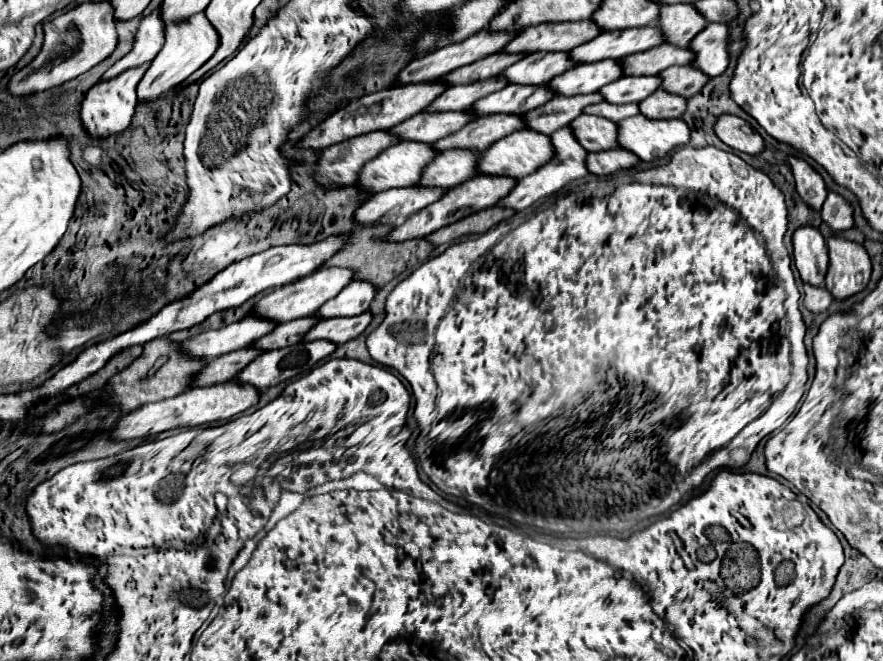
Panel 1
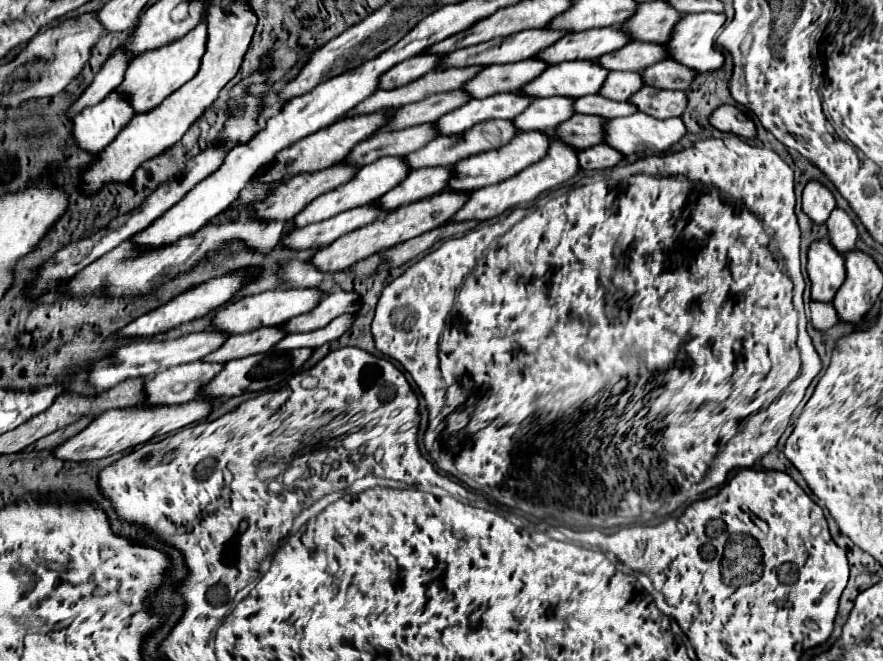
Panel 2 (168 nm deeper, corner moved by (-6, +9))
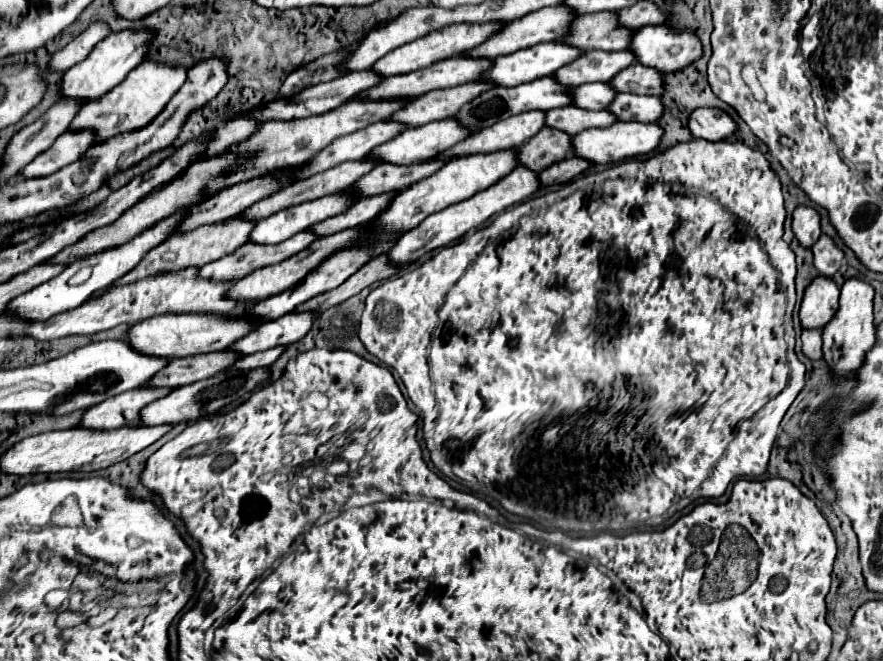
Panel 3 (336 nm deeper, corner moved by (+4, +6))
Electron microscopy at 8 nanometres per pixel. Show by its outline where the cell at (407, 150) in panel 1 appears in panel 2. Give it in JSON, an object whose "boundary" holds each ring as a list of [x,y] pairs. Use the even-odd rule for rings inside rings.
{"boundary":[[[383,157],[363,169],[359,169],[351,181],[343,183],[341,187],[337,187],[335,191],[329,191],[317,199],[313,199],[307,207],[303,207],[295,217],[293,217],[293,229],[301,229],[307,227],[311,223],[319,223],[325,219],[331,219],[343,211],[355,209],[355,207],[363,207],[373,203],[375,199],[379,199],[381,195],[385,195],[387,191],[391,191],[393,187],[397,187],[397,183],[401,183],[405,179],[405,175],[409,173],[409,167],[405,167],[405,161],[401,157]]]}

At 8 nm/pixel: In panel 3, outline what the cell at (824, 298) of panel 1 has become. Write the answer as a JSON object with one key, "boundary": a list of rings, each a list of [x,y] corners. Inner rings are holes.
{"boundary":[[[803,330],[801,340],[803,340],[803,352],[811,360],[817,360],[823,356],[821,354],[821,330]]]}

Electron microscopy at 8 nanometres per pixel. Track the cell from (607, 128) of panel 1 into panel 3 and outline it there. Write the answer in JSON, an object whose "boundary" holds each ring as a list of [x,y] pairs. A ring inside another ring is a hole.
{"boundary":[[[549,126],[541,128],[525,146],[519,148],[519,162],[535,172],[545,170],[547,166],[571,156],[571,138],[563,130],[551,130]]]}

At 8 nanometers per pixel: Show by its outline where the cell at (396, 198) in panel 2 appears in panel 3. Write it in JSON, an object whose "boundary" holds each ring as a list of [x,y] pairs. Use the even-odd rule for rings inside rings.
{"boundary":[[[377,194],[371,198],[361,198],[359,202],[355,202],[355,206],[351,206],[351,210],[345,210],[343,214],[337,214],[333,218],[327,218],[315,226],[311,226],[311,230],[319,236],[329,236],[347,228],[355,228],[361,224],[371,222],[373,218],[377,218],[377,214],[381,214],[387,204],[391,204],[395,198],[393,194]]]}

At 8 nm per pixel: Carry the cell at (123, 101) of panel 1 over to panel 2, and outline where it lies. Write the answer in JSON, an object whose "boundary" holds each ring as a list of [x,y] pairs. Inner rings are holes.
{"boundary":[[[115,91],[95,107],[85,109],[73,119],[73,143],[83,151],[97,155],[129,123],[133,109]]]}

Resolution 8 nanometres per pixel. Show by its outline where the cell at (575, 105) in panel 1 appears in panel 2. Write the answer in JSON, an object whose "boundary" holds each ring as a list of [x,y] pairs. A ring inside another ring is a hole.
{"boundary":[[[533,99],[533,103],[513,119],[517,131],[549,133],[573,115],[573,99]]]}

